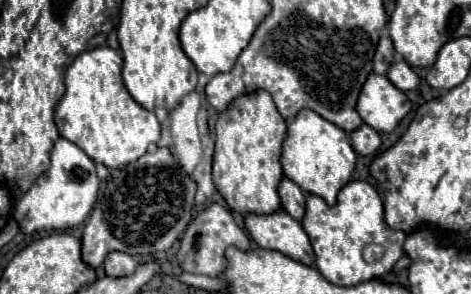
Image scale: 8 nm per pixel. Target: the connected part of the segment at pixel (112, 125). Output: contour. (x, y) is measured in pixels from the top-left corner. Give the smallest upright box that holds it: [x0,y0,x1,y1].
[55,47,161,169]

